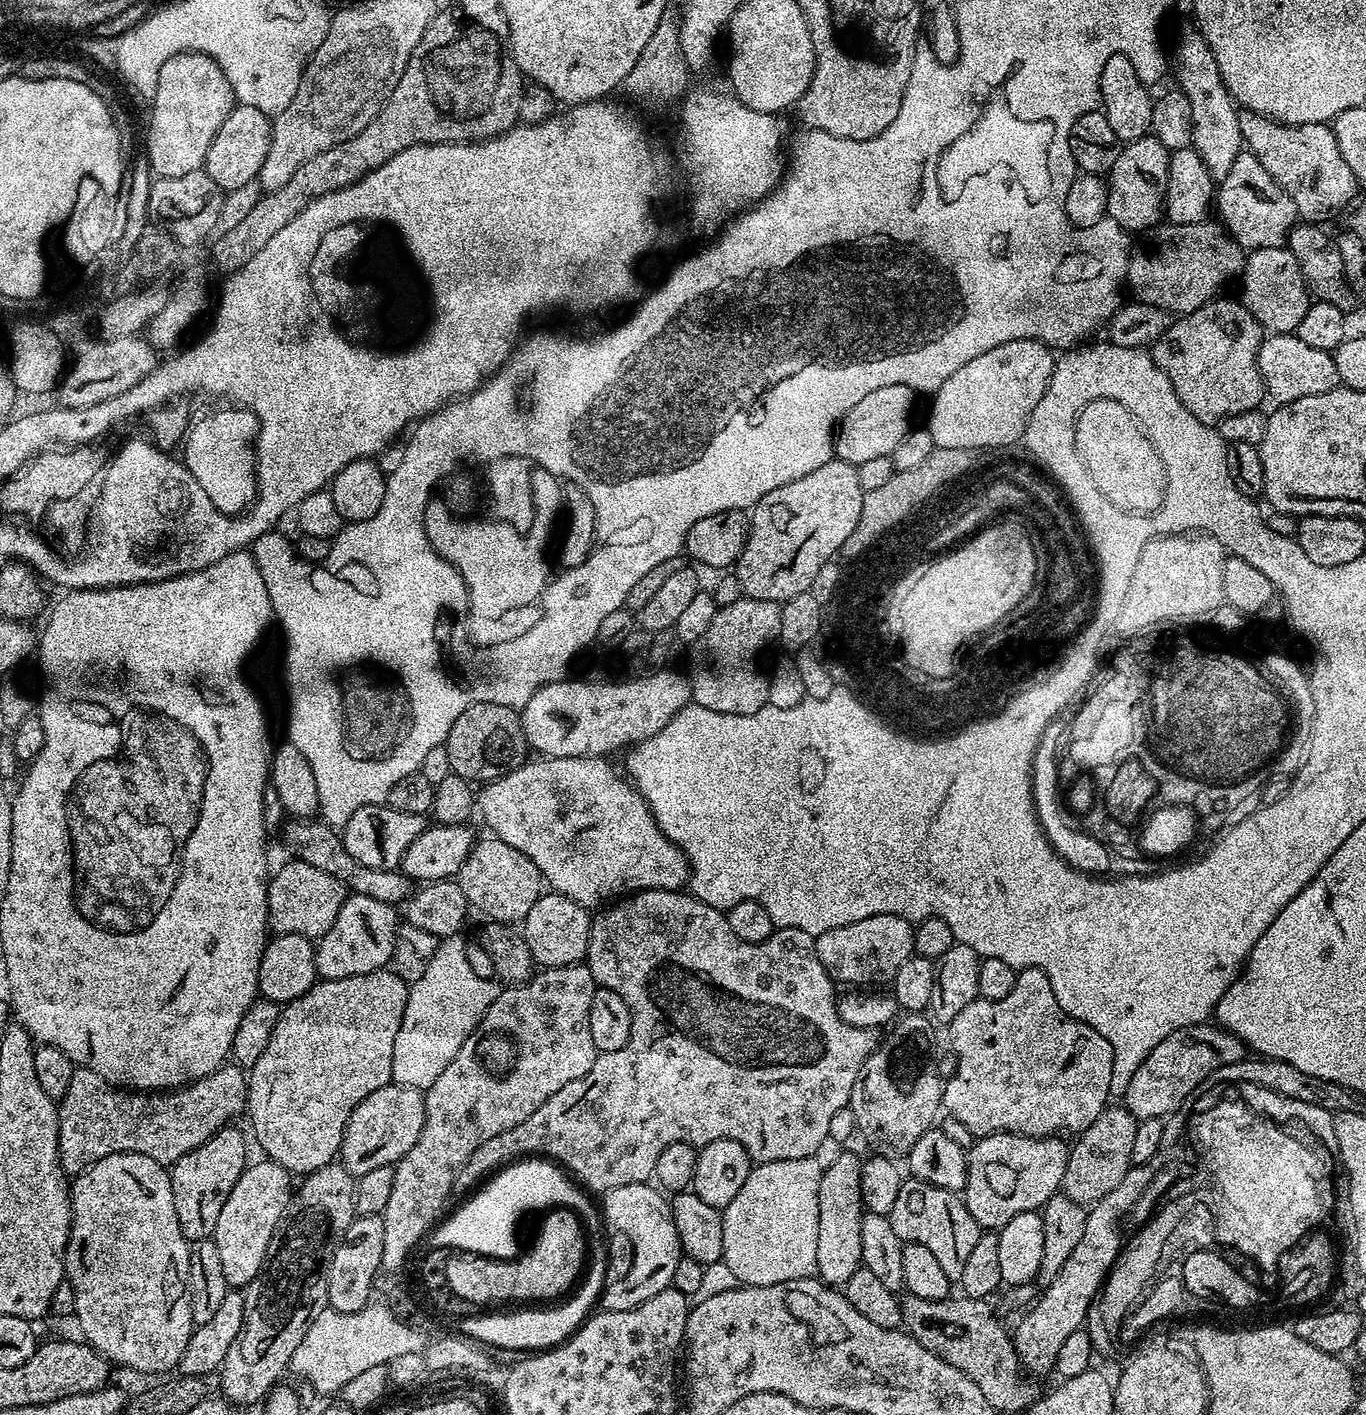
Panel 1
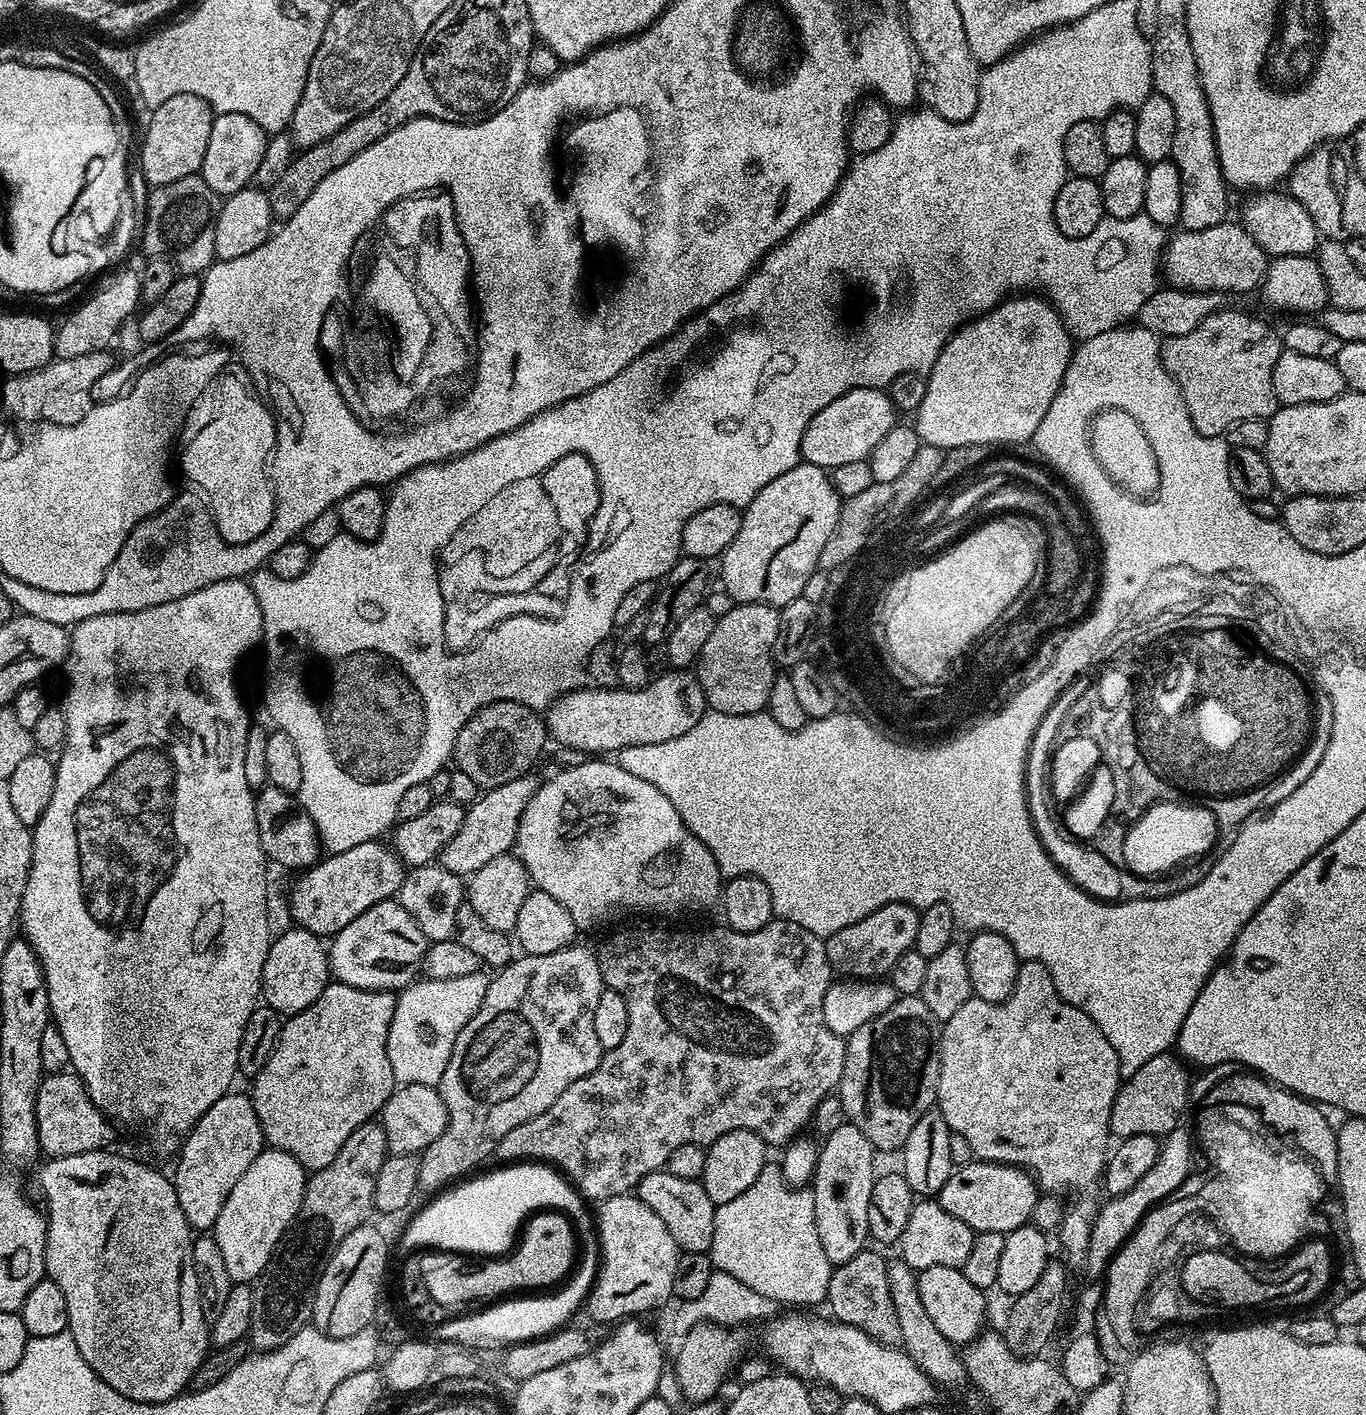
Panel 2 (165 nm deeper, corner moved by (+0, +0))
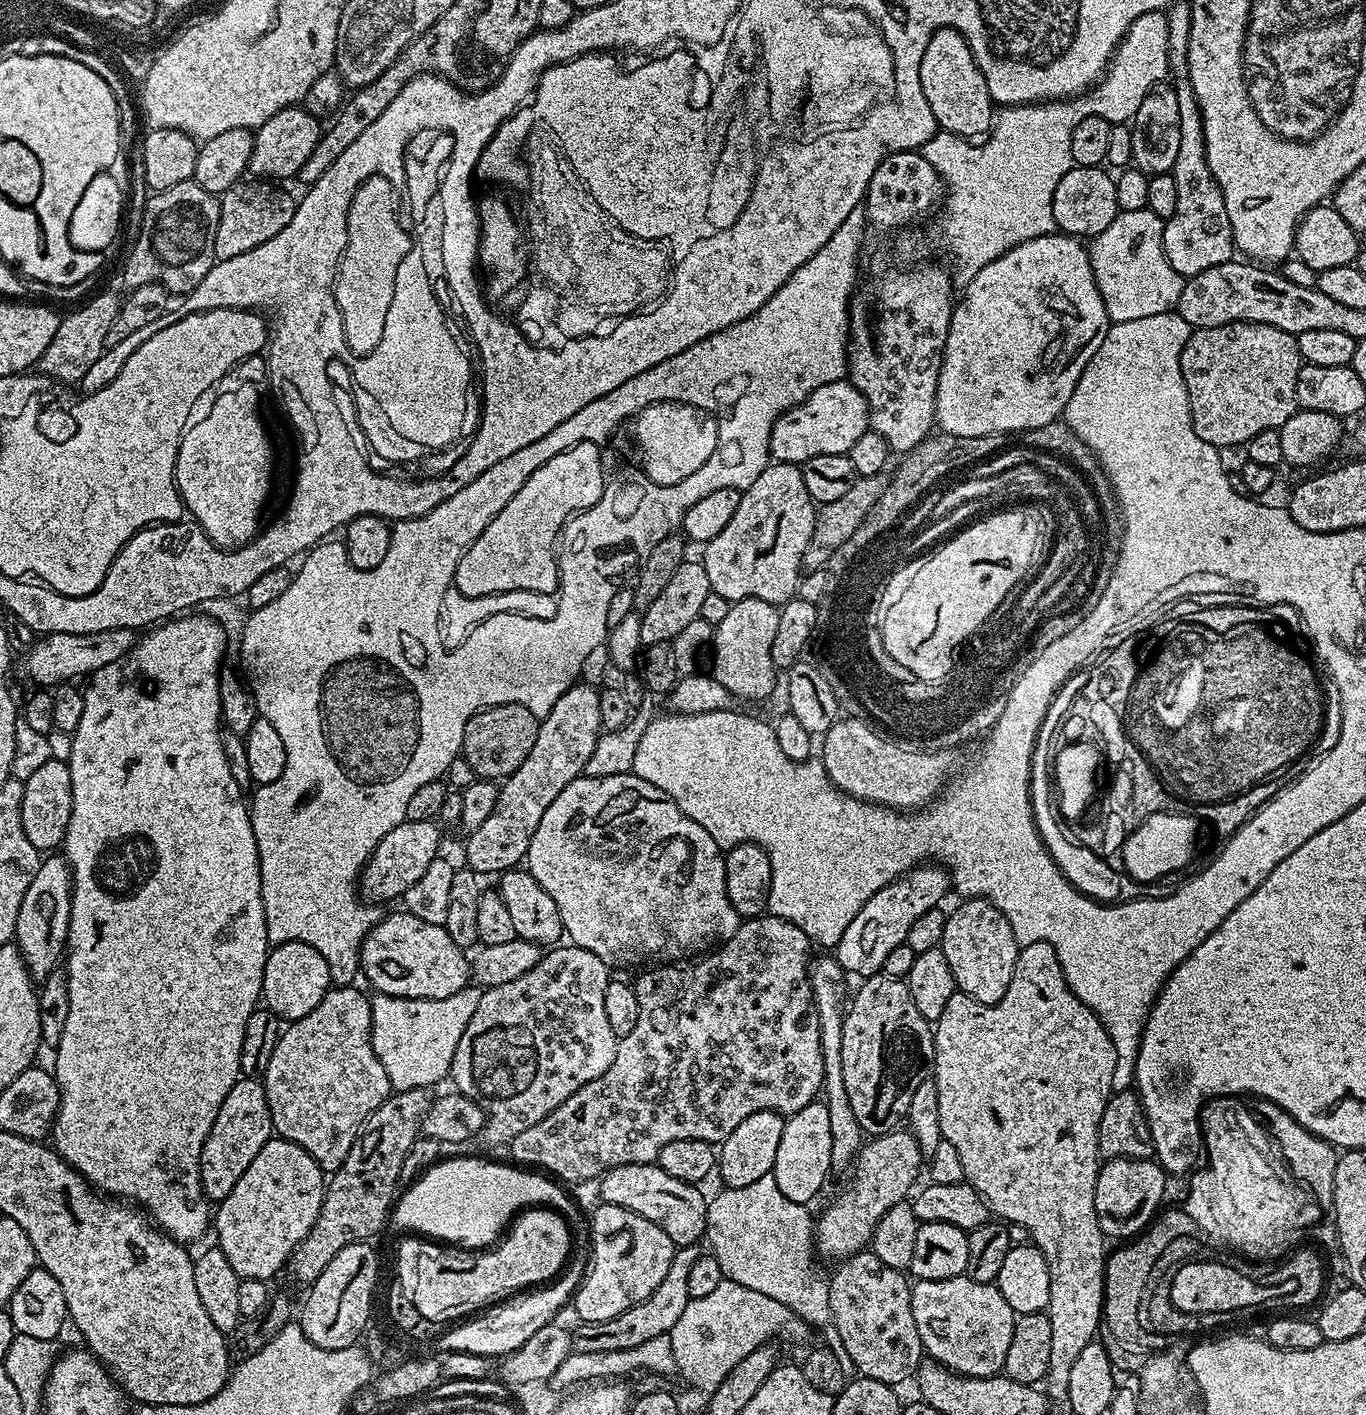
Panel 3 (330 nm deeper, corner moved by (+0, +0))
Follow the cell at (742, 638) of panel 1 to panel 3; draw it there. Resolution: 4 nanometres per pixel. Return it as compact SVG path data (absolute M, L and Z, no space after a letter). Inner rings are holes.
M758 598L737 600L730 614L714 625L710 645L710 674L737 700L764 700L776 688L778 669L772 660L774 633L778 630L779 607Z

